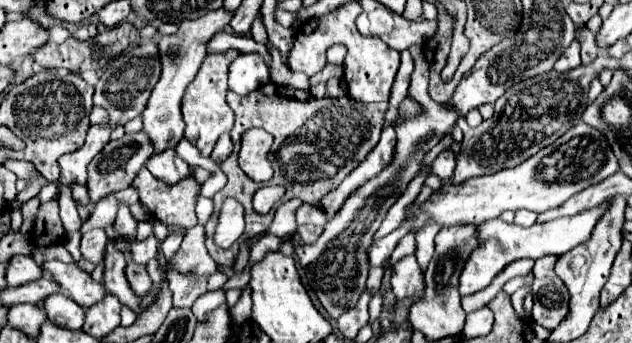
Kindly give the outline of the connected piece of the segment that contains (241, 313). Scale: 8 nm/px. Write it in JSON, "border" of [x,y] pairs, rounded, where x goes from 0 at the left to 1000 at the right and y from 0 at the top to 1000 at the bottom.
{"border":[[[386,840],[386,857],[380,869],[380,880],[364,904],[367,910],[367,933],[373,950],[380,950],[383,939],[389,939],[396,927],[396,898],[399,898],[399,875],[396,875],[396,845]]]}

